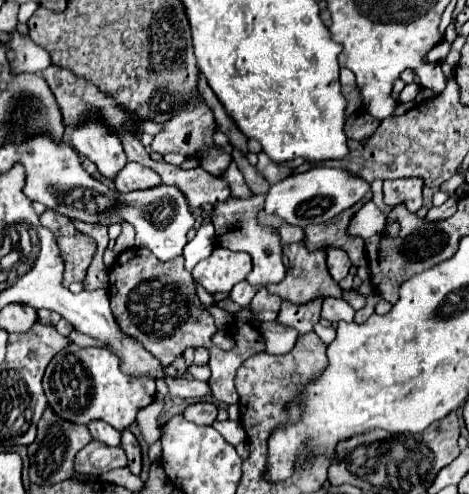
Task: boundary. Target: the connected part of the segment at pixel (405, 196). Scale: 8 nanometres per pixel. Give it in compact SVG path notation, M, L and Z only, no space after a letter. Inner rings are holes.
M398 178L384 182L384 202L388 206L404 204L410 212L422 206L422 180L418 178Z

